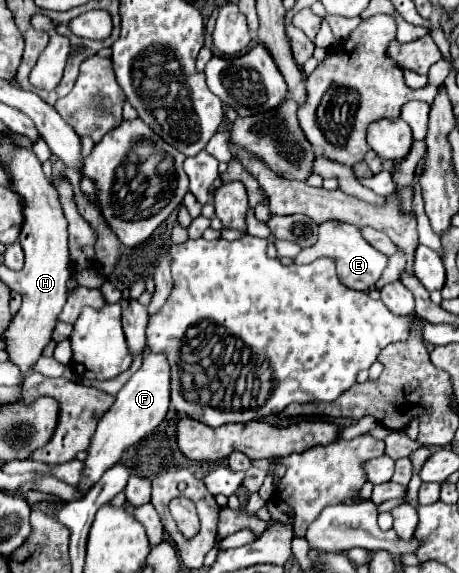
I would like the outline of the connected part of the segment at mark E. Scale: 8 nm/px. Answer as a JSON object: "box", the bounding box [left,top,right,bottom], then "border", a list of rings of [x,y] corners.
{"box":[292,221,388,291],"border":[[[326,221],[320,225],[320,237],[318,237],[318,243],[314,247],[308,247],[308,249],[302,249],[292,261],[296,265],[304,265],[304,263],[310,263],[318,257],[330,257],[336,261],[336,267],[338,267],[338,277],[344,285],[352,287],[352,289],[360,289],[360,291],[368,291],[370,287],[376,285],[376,281],[380,279],[386,263],[388,263],[388,257],[384,257],[380,251],[372,249],[372,245],[368,245],[368,241],[364,241],[360,229],[356,225],[350,225],[350,223],[342,223],[342,221]]]}

